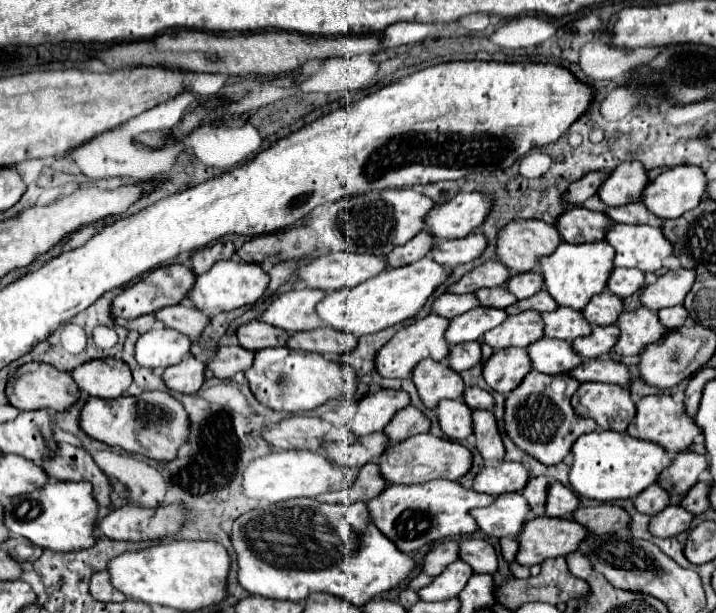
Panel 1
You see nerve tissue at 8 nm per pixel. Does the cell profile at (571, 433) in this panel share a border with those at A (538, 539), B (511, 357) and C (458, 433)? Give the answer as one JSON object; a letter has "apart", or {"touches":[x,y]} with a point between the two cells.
{"A":"apart","B":{"touches":[520,382]},"C":"apart"}

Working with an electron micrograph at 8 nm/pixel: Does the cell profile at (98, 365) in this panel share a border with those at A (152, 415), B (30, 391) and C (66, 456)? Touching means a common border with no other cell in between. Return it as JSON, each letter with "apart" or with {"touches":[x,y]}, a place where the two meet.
{"A":{"touches":[106,399]},"B":{"touches":[76,384]},"C":"apart"}

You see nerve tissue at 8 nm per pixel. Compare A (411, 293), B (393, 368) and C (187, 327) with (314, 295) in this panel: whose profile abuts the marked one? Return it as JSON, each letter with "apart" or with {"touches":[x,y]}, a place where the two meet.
{"A":{"touches":[316,311]},"B":"apart","C":"apart"}

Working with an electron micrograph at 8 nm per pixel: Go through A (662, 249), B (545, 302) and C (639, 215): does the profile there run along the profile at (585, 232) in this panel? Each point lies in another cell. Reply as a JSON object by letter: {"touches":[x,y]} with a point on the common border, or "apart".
{"A":{"touches":[605,229]},"B":"apart","C":{"touches":[607,217]}}

